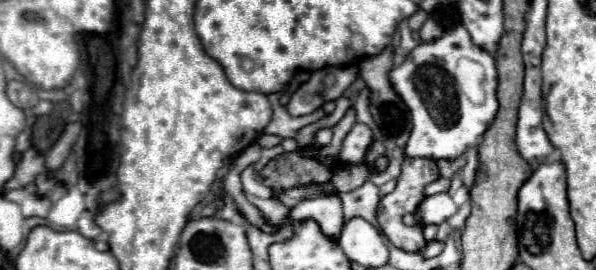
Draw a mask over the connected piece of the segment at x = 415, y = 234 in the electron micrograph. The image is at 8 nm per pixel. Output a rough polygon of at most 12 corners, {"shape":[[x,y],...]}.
{"shape":[[405,158],[391,194],[379,202],[387,240],[405,250],[425,248],[417,214],[425,186],[439,178],[435,160]]}

